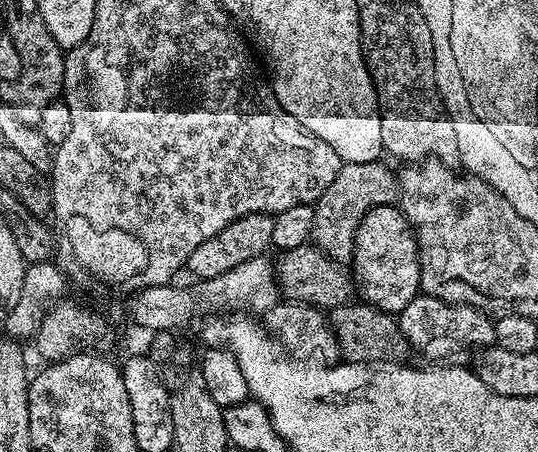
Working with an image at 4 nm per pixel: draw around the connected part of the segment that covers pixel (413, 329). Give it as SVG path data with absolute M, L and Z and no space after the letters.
M414 297L412 303L408 303L408 307L404 307L404 311L397 314L397 319L411 350L415 354L423 353L426 357L438 357L434 359L449 358L446 357L449 353L454 353L465 345L490 347L496 341L495 322L483 310L473 309L470 305L454 305L450 301L441 301L435 297Z

